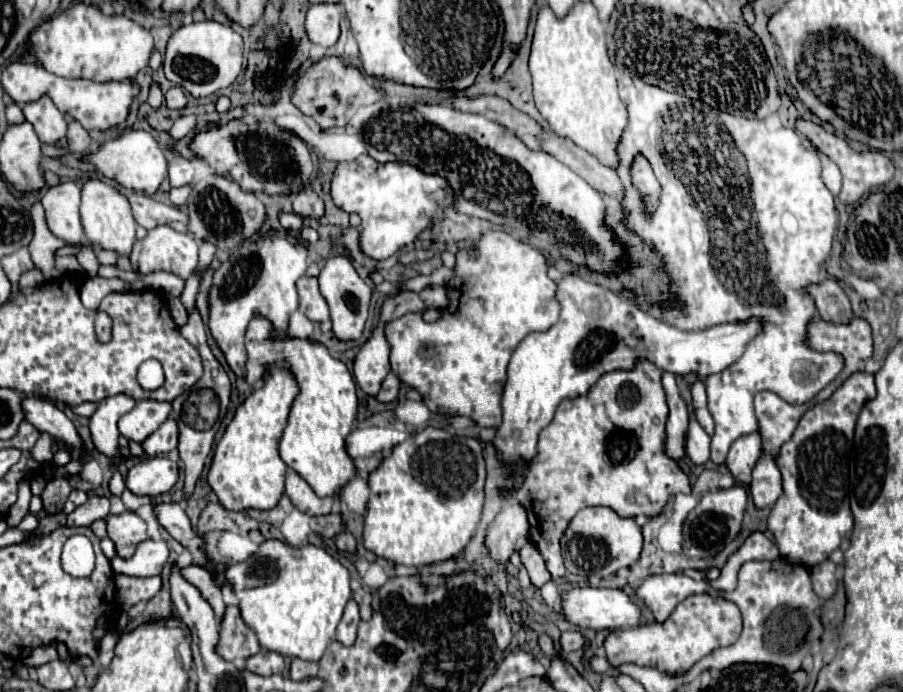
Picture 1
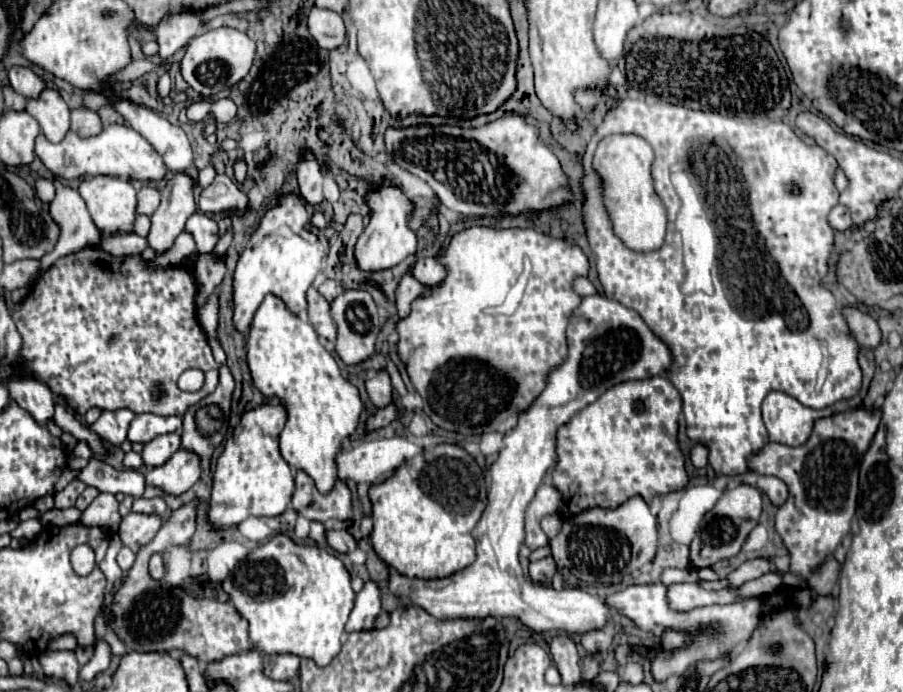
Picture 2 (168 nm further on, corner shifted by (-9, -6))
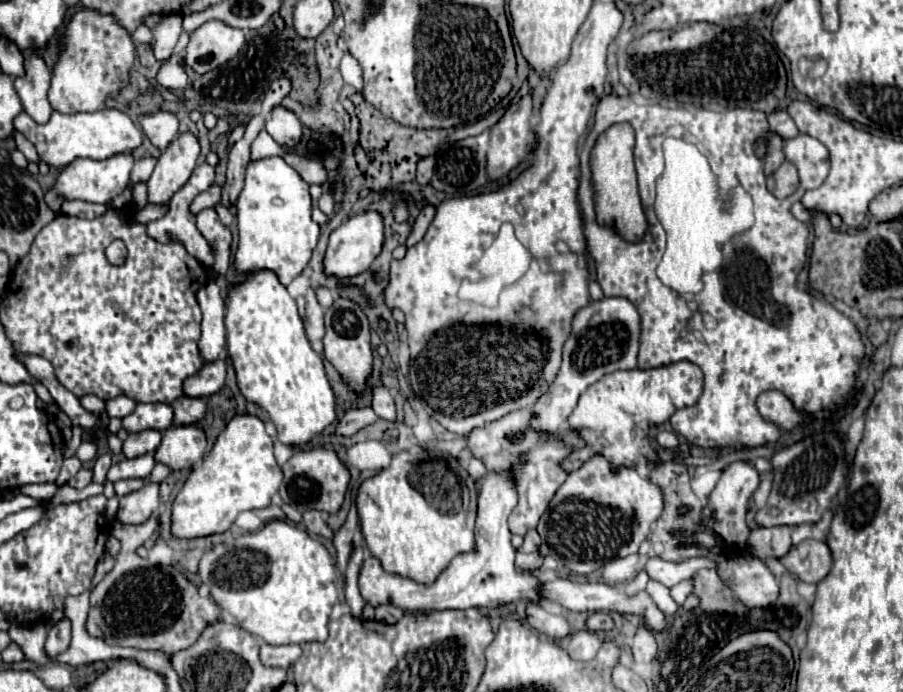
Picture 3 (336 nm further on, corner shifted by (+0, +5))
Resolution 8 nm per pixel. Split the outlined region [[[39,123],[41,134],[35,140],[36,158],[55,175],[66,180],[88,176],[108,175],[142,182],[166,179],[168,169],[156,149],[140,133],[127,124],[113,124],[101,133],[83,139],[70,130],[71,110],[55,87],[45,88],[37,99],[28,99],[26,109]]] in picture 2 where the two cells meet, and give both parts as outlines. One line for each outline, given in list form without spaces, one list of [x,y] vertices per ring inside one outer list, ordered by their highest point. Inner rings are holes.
[[[55,87],[45,88],[37,99],[28,99],[24,111],[37,120],[41,134],[50,143],[61,143],[70,131],[71,110]]]
[[[113,124],[102,128],[101,133],[83,139],[73,131],[68,131],[61,143],[50,143],[45,135],[39,134],[35,140],[36,158],[55,175],[66,180],[83,179],[88,176],[108,175],[142,182],[166,179],[168,169],[156,149],[140,133],[127,124]]]

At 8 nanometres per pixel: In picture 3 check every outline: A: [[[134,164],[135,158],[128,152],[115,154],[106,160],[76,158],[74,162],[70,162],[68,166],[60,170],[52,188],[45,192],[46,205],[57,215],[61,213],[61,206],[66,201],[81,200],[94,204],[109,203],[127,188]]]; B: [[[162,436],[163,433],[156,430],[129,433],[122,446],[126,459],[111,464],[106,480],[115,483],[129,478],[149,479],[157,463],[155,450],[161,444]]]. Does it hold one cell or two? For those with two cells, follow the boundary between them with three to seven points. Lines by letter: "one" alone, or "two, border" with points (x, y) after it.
A: one
B: two, border (154, 452), (148, 451), (137, 457), (126, 459)

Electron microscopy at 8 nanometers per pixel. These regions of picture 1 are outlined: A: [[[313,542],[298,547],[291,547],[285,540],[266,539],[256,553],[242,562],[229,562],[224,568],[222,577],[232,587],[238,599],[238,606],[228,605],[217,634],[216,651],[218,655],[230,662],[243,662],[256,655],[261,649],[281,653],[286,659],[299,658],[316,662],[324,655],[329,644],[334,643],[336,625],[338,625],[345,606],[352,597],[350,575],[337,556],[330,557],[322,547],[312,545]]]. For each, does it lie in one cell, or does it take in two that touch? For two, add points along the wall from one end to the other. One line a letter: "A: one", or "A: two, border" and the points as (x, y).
A: two, border (237, 606), (239, 617), (255, 634), (261, 648)

